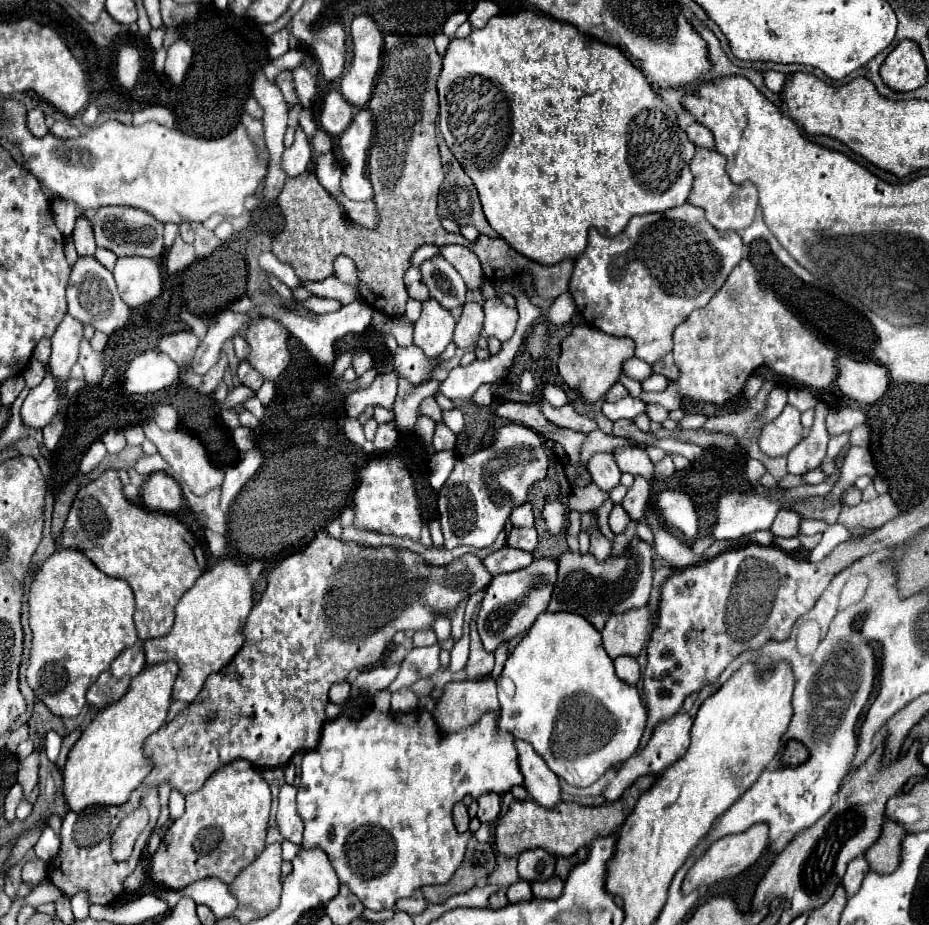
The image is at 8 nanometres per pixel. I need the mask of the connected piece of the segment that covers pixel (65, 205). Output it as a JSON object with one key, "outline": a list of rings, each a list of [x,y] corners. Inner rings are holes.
{"outline":[[[58,199],[54,205],[52,205],[52,215],[54,215],[54,221],[58,225],[58,229],[62,231],[64,237],[68,237],[74,229],[74,221],[76,217],[80,215],[80,209],[70,203],[70,201],[64,201],[64,199]]]}

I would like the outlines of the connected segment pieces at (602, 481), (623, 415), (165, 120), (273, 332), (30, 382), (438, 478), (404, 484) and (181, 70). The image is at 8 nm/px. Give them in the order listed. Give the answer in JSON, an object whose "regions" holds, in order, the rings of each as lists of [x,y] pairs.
{"regions":[[[[594,453],[588,461],[588,471],[592,475],[592,481],[606,493],[620,483],[620,469],[608,453]]],[[[634,397],[616,401],[616,403],[610,403],[610,401],[604,401],[604,403],[602,403],[602,413],[604,413],[610,421],[634,419],[636,415],[644,413],[644,409],[646,409],[646,403],[640,401],[640,399],[634,401]]],[[[152,105],[152,107],[146,107],[146,109],[134,113],[134,119],[132,119],[134,125],[142,125],[146,121],[156,121],[156,123],[170,127],[170,129],[174,127],[174,115],[162,105]]],[[[270,317],[258,319],[248,327],[246,341],[250,345],[248,363],[252,363],[266,379],[278,379],[278,375],[290,363],[288,351],[290,331]]],[[[30,361],[28,363],[28,367],[24,369],[24,379],[26,379],[26,387],[28,389],[32,389],[32,387],[36,387],[36,385],[40,385],[42,383],[42,379],[44,379],[44,373],[46,373],[46,367],[42,365],[42,363],[38,363],[38,361]]],[[[440,451],[434,453],[430,459],[430,485],[438,491],[444,481],[448,479],[452,467],[454,467],[456,459],[454,459],[454,451]]],[[[376,455],[359,472],[358,478],[359,485],[357,483],[356,493],[354,493],[354,505],[356,505],[354,525],[356,527],[420,539],[423,525],[420,514],[422,511],[416,489],[414,489],[413,478],[400,456]]],[[[178,39],[170,49],[168,49],[168,57],[166,57],[166,75],[170,77],[170,81],[174,85],[180,85],[184,75],[186,75],[186,69],[192,61],[192,45],[184,39]]]]}

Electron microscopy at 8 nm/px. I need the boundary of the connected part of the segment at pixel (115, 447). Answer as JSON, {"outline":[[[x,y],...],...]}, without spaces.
{"outline":[[[106,431],[106,435],[102,437],[102,443],[106,445],[108,453],[120,453],[126,447],[126,439],[122,431]]]}

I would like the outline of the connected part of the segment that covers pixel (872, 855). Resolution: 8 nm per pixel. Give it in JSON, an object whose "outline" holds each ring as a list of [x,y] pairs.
{"outline":[[[886,821],[882,827],[880,837],[876,839],[876,843],[864,853],[864,859],[868,861],[868,867],[874,873],[890,873],[896,869],[898,865],[898,855],[900,855],[900,841],[906,835],[904,827],[894,823],[894,821]]]}

